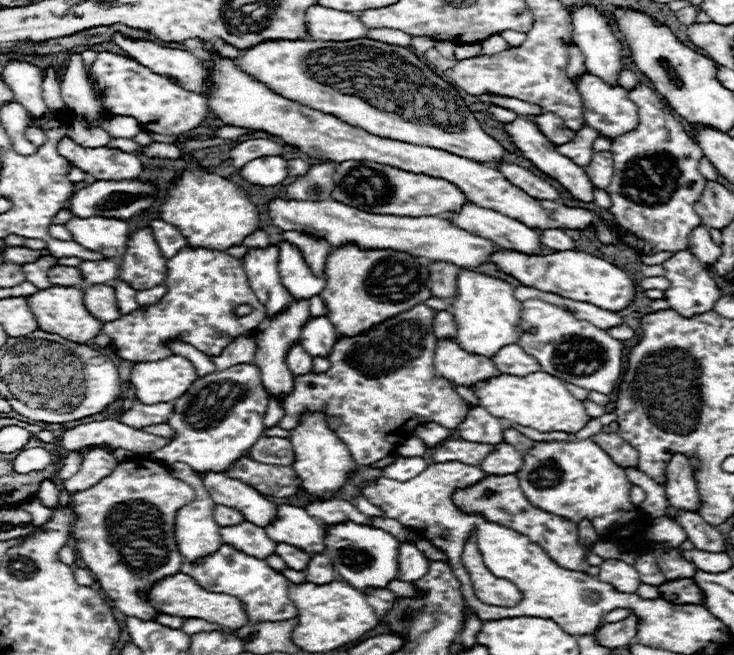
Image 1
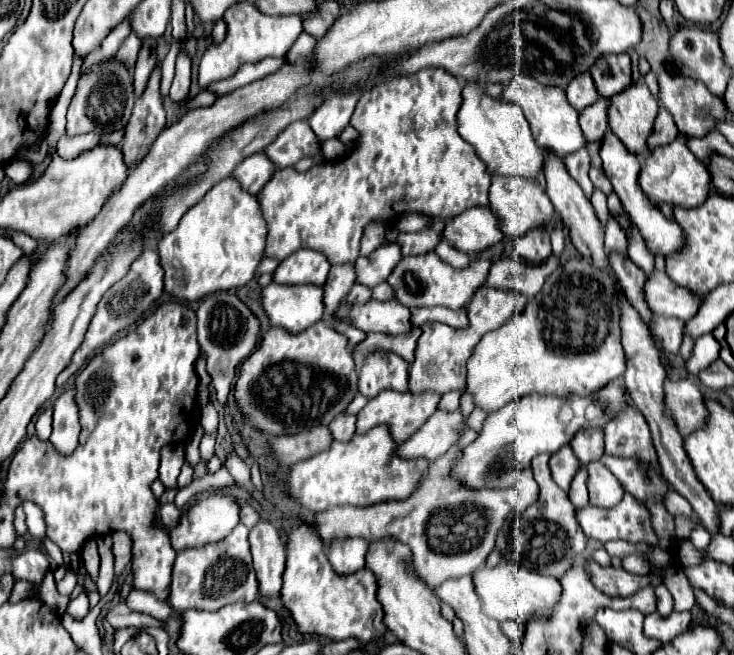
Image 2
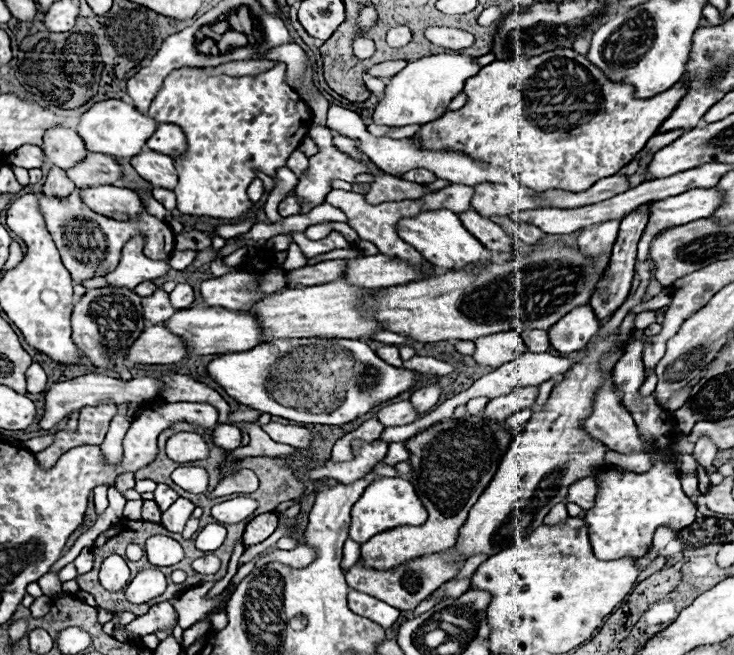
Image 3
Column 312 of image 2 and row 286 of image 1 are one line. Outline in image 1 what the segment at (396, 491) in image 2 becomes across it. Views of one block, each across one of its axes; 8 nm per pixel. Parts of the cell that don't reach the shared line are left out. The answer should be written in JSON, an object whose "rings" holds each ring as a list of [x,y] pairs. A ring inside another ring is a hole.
{"rings":[[[462,268],[456,280],[456,298],[452,300],[450,310],[456,322],[456,340],[468,352],[490,358],[498,352],[498,348],[518,344],[518,336],[522,336],[520,308],[522,302],[514,298],[514,290],[508,282]]]}

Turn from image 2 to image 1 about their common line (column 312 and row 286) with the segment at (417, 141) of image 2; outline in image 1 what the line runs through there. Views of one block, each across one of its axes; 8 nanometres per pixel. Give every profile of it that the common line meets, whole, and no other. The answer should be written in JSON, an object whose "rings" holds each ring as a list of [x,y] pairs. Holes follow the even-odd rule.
{"rings":[[[182,248],[174,258],[168,260],[168,278],[166,278],[166,294],[164,298],[150,306],[150,308],[140,308],[138,312],[132,312],[114,322],[104,324],[102,334],[110,336],[110,340],[116,346],[116,355],[132,364],[138,362],[156,361],[168,357],[170,350],[164,346],[170,340],[190,342],[200,351],[208,351],[206,354],[220,354],[230,342],[234,342],[242,334],[252,334],[256,326],[266,318],[266,306],[254,296],[252,288],[248,286],[248,276],[242,266],[242,260],[218,252],[218,250],[208,250],[208,248]],[[238,304],[250,304],[252,314],[236,318],[234,308]]]}

